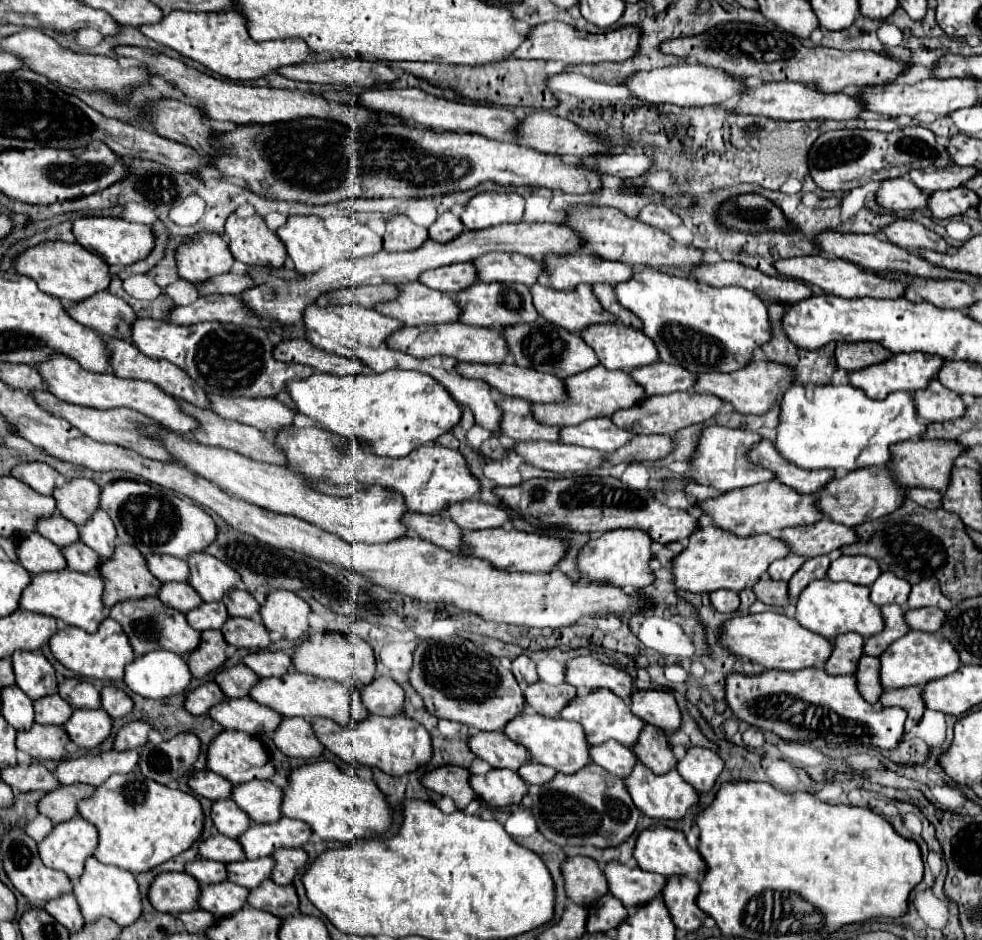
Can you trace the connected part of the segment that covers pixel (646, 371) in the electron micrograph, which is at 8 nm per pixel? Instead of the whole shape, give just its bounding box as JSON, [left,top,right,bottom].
[629,362,695,396]

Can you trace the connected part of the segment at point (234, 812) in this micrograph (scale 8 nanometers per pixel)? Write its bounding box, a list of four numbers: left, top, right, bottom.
[211,800,251,838]

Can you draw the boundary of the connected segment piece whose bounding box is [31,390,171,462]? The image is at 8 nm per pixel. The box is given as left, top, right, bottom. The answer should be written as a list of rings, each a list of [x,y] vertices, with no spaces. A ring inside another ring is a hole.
[[[33,390],[31,396],[39,402],[41,408],[49,410],[51,414],[61,414],[61,418],[65,418],[67,422],[71,422],[75,428],[79,428],[85,436],[97,440],[97,442],[107,442],[107,444],[117,444],[129,450],[139,452],[145,458],[153,458],[153,460],[161,460],[161,462],[171,462],[171,456],[165,452],[165,448],[149,436],[143,436],[135,430],[137,424],[157,424],[149,418],[145,418],[143,414],[129,410],[129,408],[113,408],[113,410],[93,410],[93,408],[85,408],[85,406],[77,406],[77,404],[69,404],[69,402],[61,402],[55,394],[47,392],[47,390]]]

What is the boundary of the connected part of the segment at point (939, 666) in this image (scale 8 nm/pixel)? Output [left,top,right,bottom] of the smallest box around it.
[881,630,959,690]

